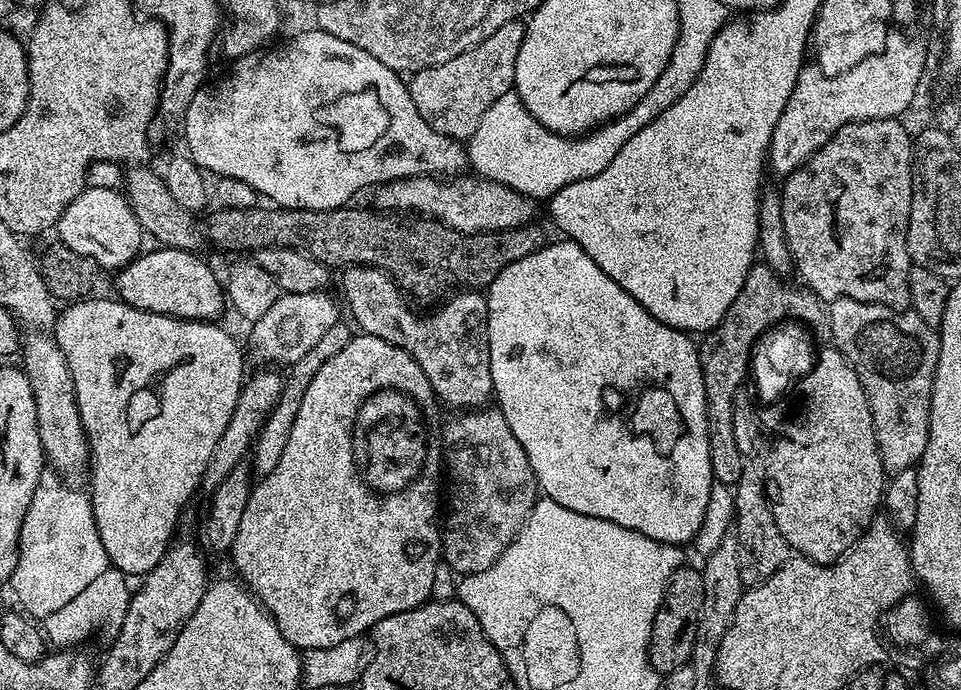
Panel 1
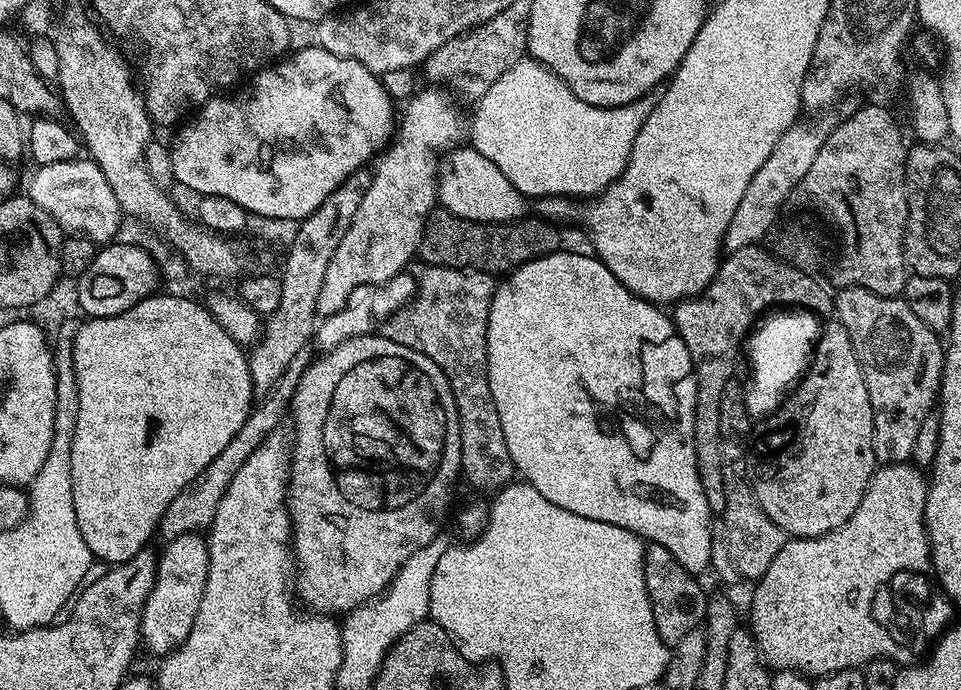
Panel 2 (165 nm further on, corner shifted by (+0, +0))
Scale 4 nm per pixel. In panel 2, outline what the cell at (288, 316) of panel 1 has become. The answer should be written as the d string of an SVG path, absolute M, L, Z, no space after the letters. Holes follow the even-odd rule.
M428 86L408 104L398 120L398 135L390 147L379 157L372 172L372 181L362 194L362 202L354 213L354 222L350 222L350 230L342 237L338 250L334 250L334 258L330 258L330 266L326 266L326 282L322 282L322 294L318 309L321 317L326 317L342 310L354 290L367 284L387 284L399 272L405 271L413 263L420 251L420 239L424 236L424 227L428 218L438 204L438 169L442 154L463 145L466 140L466 116L460 113L456 104L451 104L444 96L439 96L437 89Z

